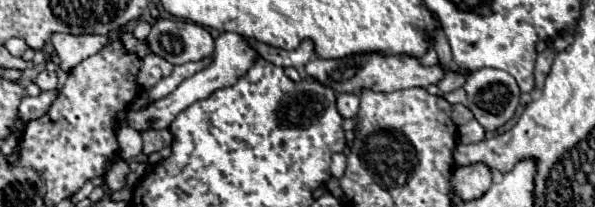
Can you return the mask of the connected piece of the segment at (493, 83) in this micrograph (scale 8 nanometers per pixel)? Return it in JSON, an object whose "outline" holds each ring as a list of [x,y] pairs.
{"outline":[[[482,68],[476,72],[470,72],[466,78],[466,84],[450,94],[442,94],[450,104],[464,104],[466,108],[472,110],[474,118],[490,132],[498,130],[500,126],[504,126],[516,112],[518,106],[518,98],[520,98],[520,88],[516,84],[516,80],[504,72],[504,70],[494,70],[494,68]]]}

